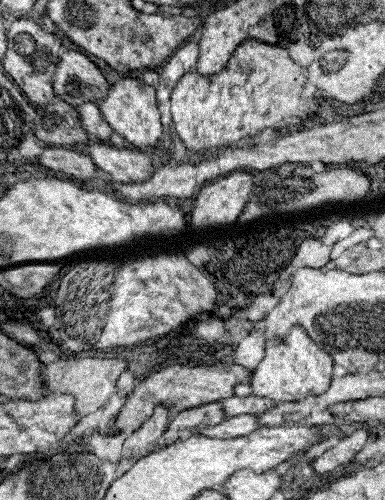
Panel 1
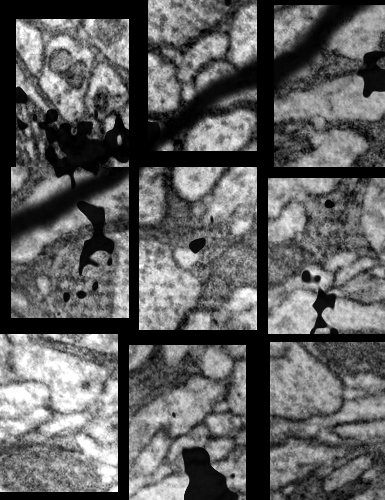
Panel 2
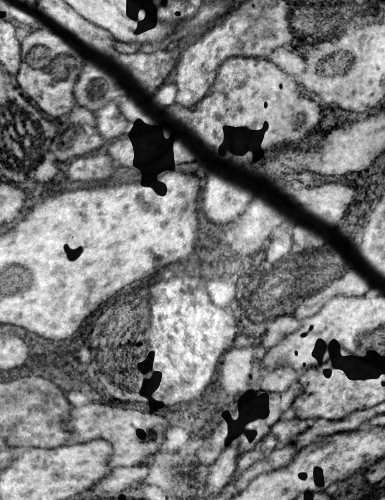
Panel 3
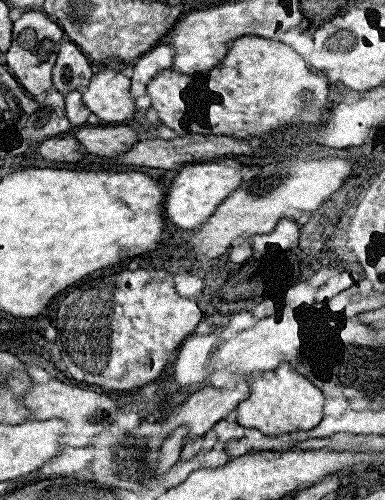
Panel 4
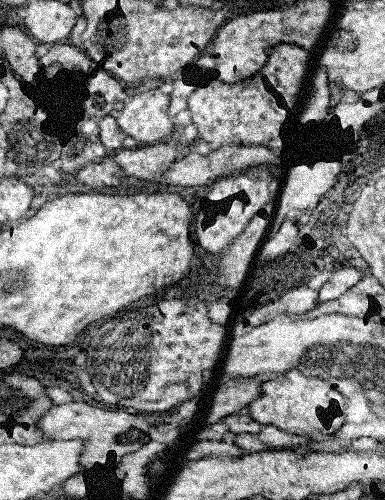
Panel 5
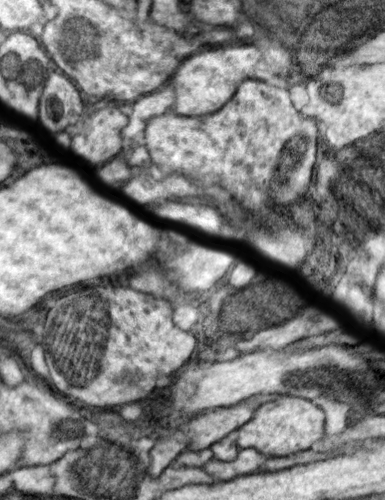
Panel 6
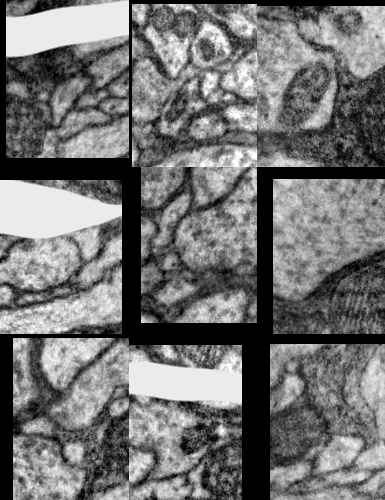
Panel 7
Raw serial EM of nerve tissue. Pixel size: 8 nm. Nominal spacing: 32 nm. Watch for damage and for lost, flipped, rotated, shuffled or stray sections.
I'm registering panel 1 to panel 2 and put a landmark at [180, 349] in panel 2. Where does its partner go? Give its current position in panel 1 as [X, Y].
[212, 337]

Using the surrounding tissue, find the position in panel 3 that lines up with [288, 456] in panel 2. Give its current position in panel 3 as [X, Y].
[332, 454]

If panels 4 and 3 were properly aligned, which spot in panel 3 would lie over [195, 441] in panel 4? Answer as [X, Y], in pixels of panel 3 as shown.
[253, 447]

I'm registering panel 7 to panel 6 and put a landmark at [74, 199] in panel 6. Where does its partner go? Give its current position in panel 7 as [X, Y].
[340, 194]

